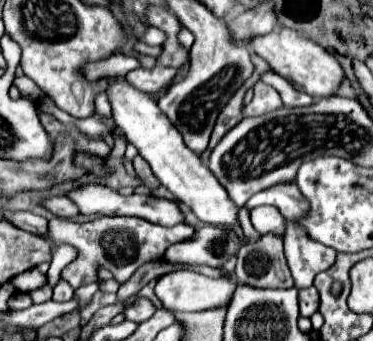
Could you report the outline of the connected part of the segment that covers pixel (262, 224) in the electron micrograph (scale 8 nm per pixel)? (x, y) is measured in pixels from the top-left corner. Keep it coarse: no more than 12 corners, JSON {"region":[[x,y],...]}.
{"region":[[268,205],[252,209],[254,229],[260,235],[284,237],[284,217]]}

